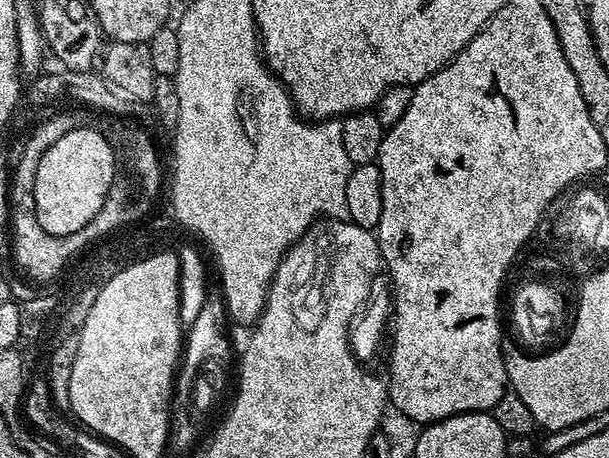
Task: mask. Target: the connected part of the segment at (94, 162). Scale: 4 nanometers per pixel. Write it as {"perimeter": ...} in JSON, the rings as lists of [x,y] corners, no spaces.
{"perimeter":[[[66,128],[61,138],[51,144],[39,162],[39,171],[35,176],[35,211],[39,219],[39,227],[47,231],[50,237],[71,235],[91,223],[99,215],[99,207],[103,207],[103,199],[107,199],[107,191],[113,185],[118,174],[118,161],[115,145],[97,129]]]}

